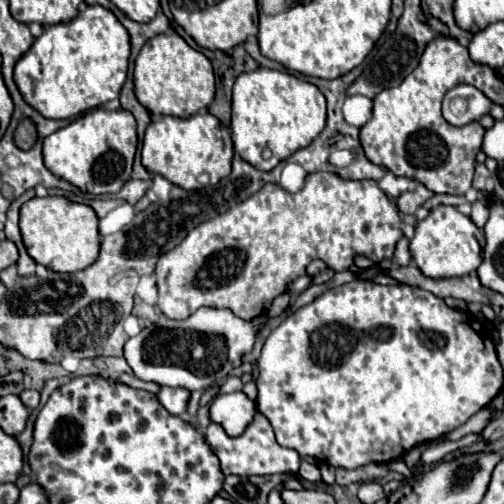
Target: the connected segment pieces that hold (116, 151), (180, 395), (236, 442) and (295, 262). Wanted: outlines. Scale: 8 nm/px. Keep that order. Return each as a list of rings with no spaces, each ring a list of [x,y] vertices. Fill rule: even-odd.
[[[94,108],[44,138],[44,164],[52,174],[84,192],[114,194],[130,180],[136,146],[136,120],[132,112]]]
[[[160,386],[160,390],[156,392],[156,398],[174,416],[184,416],[190,392],[184,390],[184,388],[166,388],[166,386]]]
[[[256,414],[254,422],[238,438],[230,438],[222,430],[222,426],[210,424],[206,428],[206,444],[212,448],[212,454],[218,456],[220,468],[224,474],[238,474],[238,476],[282,474],[282,472],[294,472],[300,468],[300,454],[292,448],[284,448],[278,444],[272,432],[272,424],[268,424],[268,420],[262,414]]]
[[[314,172],[314,174],[308,174],[306,178],[306,184],[300,192],[292,194],[292,192],[286,192],[284,188],[280,188],[278,184],[264,184],[262,190],[258,190],[254,196],[250,196],[248,200],[244,200],[242,204],[230,208],[228,212],[224,214],[218,214],[216,218],[208,220],[208,222],[202,222],[198,224],[174,250],[170,250],[168,254],[160,256],[158,264],[156,264],[156,284],[158,284],[158,308],[162,310],[164,316],[172,318],[172,320],[184,320],[188,318],[192,312],[196,312],[200,306],[214,306],[214,308],[230,308],[236,316],[244,318],[244,320],[250,320],[254,316],[260,316],[264,314],[270,306],[272,306],[272,300],[276,296],[280,296],[282,292],[286,292],[288,284],[294,282],[296,278],[304,276],[306,274],[306,266],[320,258],[326,262],[328,268],[332,268],[334,272],[342,272],[342,270],[348,270],[354,262],[354,256],[360,254],[360,256],[366,256],[370,258],[372,262],[382,262],[382,260],[390,260],[392,254],[394,254],[394,246],[396,242],[402,238],[402,230],[400,230],[400,214],[396,210],[396,206],[392,206],[392,202],[388,200],[388,196],[378,188],[378,182],[376,180],[344,180],[340,178],[338,174],[332,174],[332,172]]]

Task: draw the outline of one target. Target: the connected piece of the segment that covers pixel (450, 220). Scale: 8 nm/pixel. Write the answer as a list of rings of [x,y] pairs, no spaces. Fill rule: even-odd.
[[[436,206],[430,214],[416,224],[416,234],[410,242],[410,254],[416,266],[428,278],[452,278],[474,272],[482,264],[484,232],[454,206]]]

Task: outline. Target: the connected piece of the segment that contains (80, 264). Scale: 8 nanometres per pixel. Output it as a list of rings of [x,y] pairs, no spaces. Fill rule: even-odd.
[[[64,196],[32,198],[20,208],[20,230],[28,254],[54,272],[78,272],[92,266],[100,254],[98,216],[86,204],[70,202]]]

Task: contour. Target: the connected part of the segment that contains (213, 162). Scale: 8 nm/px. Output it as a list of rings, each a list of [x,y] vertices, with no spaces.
[[[198,112],[190,118],[158,116],[146,128],[142,146],[142,164],[148,172],[160,174],[184,190],[200,190],[215,185],[232,170],[234,146],[230,130],[210,112]]]

